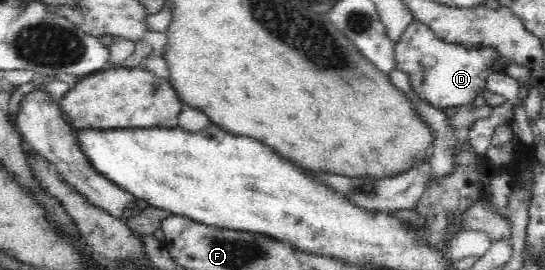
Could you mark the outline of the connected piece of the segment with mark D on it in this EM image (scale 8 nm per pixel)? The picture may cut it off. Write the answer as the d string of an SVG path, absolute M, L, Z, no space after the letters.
M414 19L395 42L395 68L409 76L413 90L432 107L460 107L472 103L487 88L486 78L494 73L496 64L496 55L488 52L489 47L444 42L427 24Z

